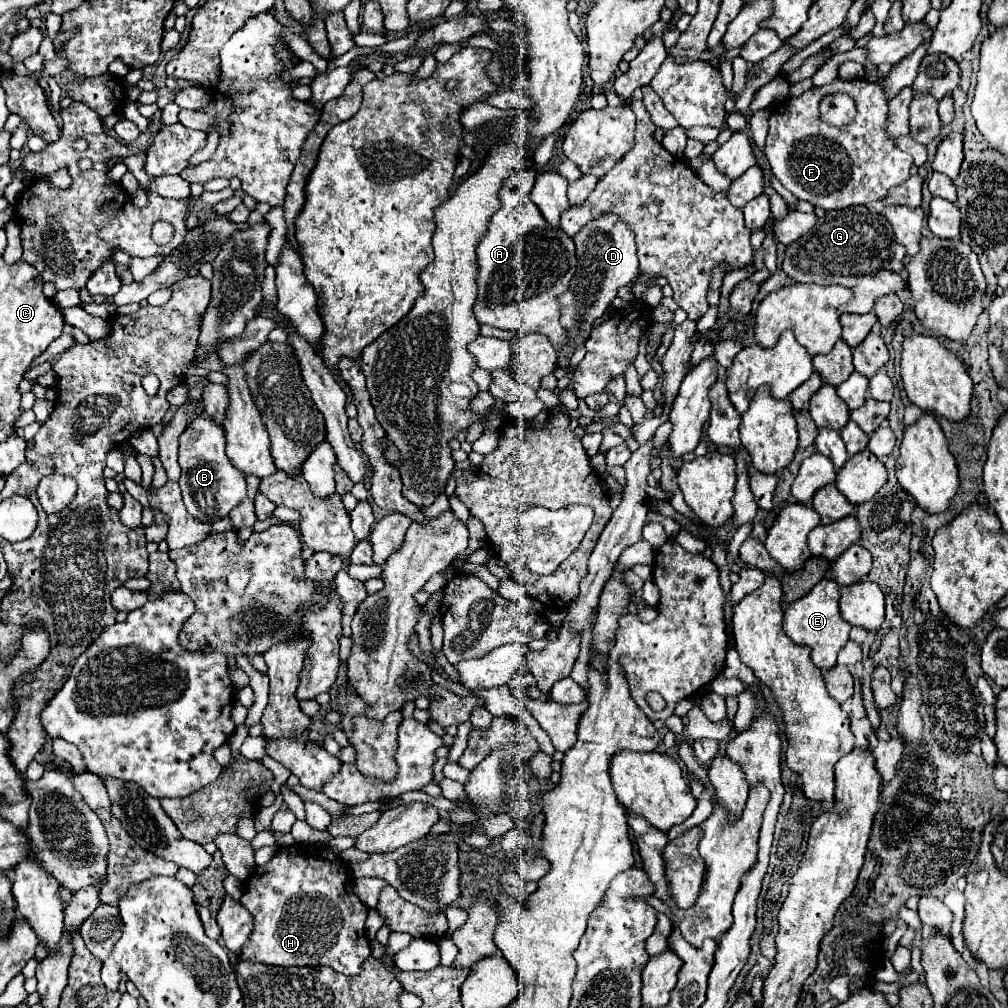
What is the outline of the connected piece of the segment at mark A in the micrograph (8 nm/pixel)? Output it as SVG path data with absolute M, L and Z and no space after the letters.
M521 170L503 182L499 190L499 210L489 218L485 238L477 246L477 300L473 306L473 314L479 324L489 324L501 330L517 330L521 334L541 332L551 338L551 344L557 350L557 364L567 368L569 358L561 350L565 342L565 328L559 324L559 302L557 296L569 288L569 282L575 274L575 244L573 238L563 234L561 228L553 228L545 222L539 208L531 202L529 192L535 182L535 170Z

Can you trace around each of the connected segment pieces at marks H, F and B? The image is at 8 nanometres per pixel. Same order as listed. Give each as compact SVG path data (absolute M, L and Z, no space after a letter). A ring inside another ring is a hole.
M291 846L291 848L277 848L275 856L271 858L271 862L267 862L265 866L255 868L255 872L251 874L251 878L247 880L247 892L243 892L241 896L241 904L251 912L253 916L253 932L247 940L247 944L243 946L243 954L241 958L253 960L253 962L263 962L263 964L273 964L273 966L331 966L335 972L341 972L345 976L355 976L361 972L363 962L367 960L367 956L371 954L369 948L369 940L365 938L365 920L367 920L367 912L369 908L353 894L351 890L351 878L347 874L349 866L327 846Z
M839 76L821 88L811 88L799 98L787 98L769 118L765 156L775 178L799 200L807 200L825 210L843 210L855 204L883 200L891 188L909 178L913 158L895 146L887 134L887 96L879 84L865 78L841 80ZM833 92L847 92L857 106L857 116L849 126L829 126L819 118L819 102Z
M197 418L179 438L179 466L181 466L181 494L187 512L203 524L213 524L225 518L243 498L247 498L245 476L235 470L225 454L225 432L211 418Z

